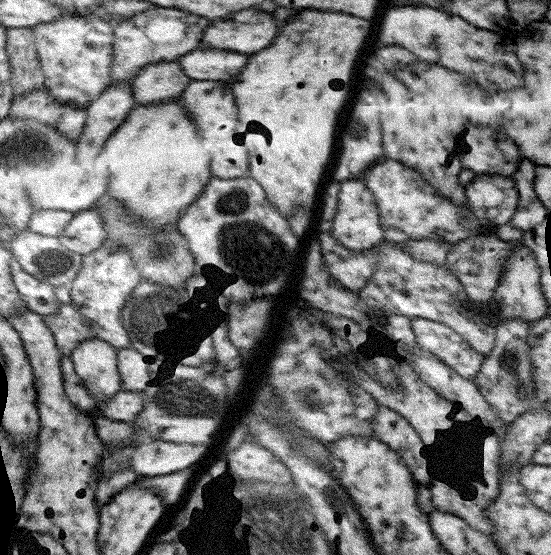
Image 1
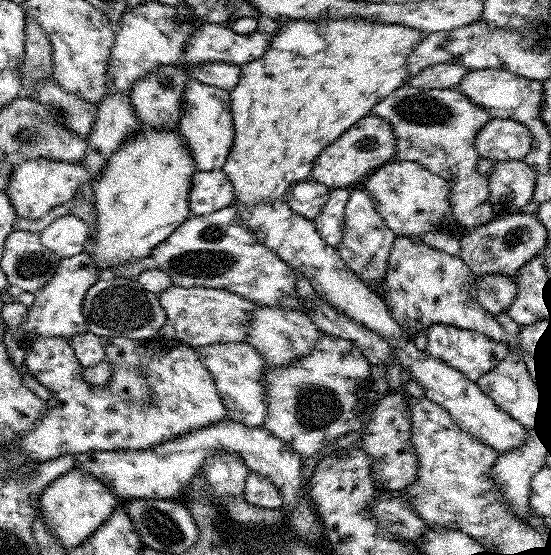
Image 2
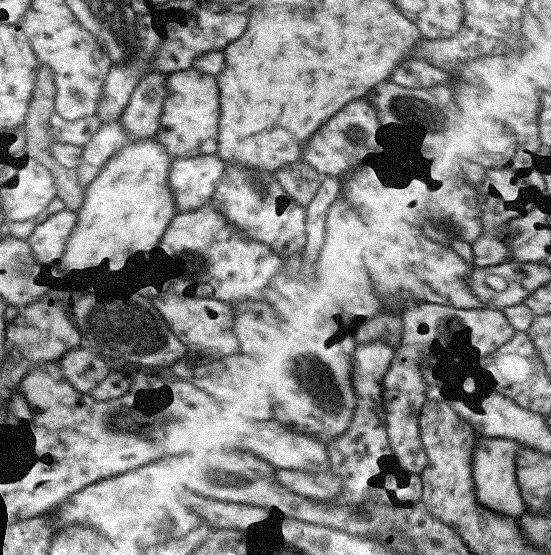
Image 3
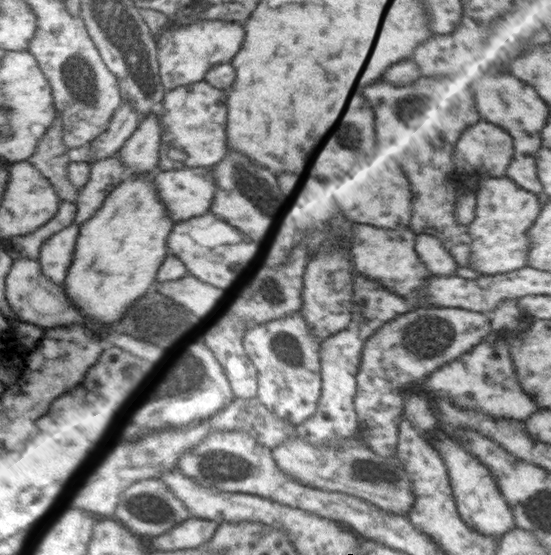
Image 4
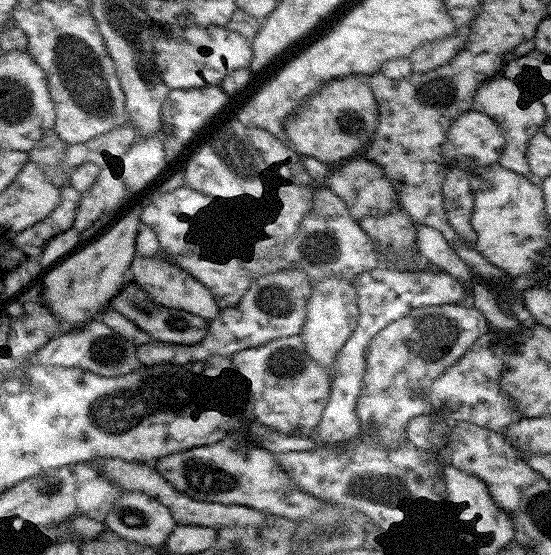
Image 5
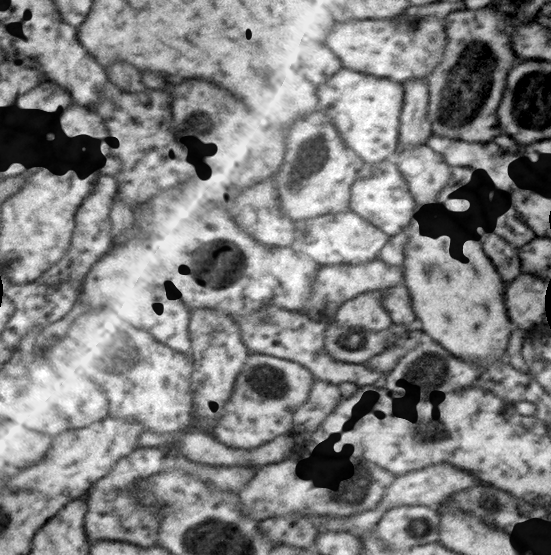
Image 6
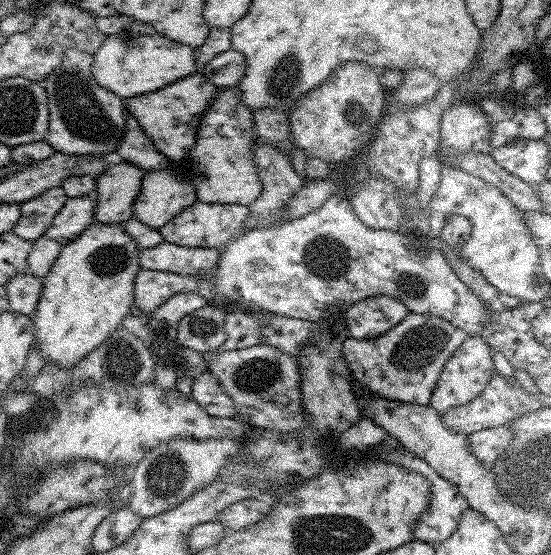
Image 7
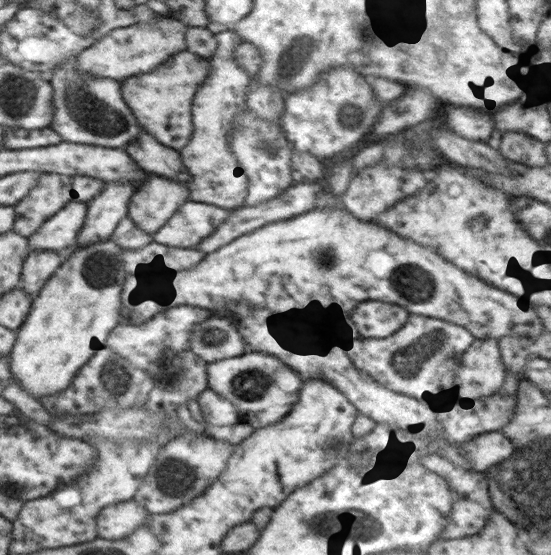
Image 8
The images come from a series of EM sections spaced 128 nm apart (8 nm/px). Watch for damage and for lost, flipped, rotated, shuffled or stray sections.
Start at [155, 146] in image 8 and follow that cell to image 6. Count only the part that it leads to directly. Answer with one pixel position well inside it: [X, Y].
[414, 129]

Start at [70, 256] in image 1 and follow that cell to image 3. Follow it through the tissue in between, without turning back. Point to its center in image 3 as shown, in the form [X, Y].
[10, 267]

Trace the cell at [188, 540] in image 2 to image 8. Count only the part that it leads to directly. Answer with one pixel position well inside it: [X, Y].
[116, 522]

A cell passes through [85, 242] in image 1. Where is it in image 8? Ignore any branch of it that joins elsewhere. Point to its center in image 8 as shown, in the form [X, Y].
[41, 265]

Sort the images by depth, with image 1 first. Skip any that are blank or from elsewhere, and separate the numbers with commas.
1, 2, 3, 4, 5, 6, 7, 8

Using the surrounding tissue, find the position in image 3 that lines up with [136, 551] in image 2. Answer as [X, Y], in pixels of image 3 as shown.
[138, 553]

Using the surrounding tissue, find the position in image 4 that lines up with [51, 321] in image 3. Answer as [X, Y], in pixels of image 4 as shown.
[82, 332]

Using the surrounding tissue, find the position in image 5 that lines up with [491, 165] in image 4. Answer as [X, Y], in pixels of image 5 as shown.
[487, 156]

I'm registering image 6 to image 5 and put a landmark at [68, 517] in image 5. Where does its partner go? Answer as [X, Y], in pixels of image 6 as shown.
[470, 532]

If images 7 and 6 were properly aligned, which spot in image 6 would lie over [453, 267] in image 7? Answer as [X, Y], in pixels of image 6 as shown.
[93, 256]

